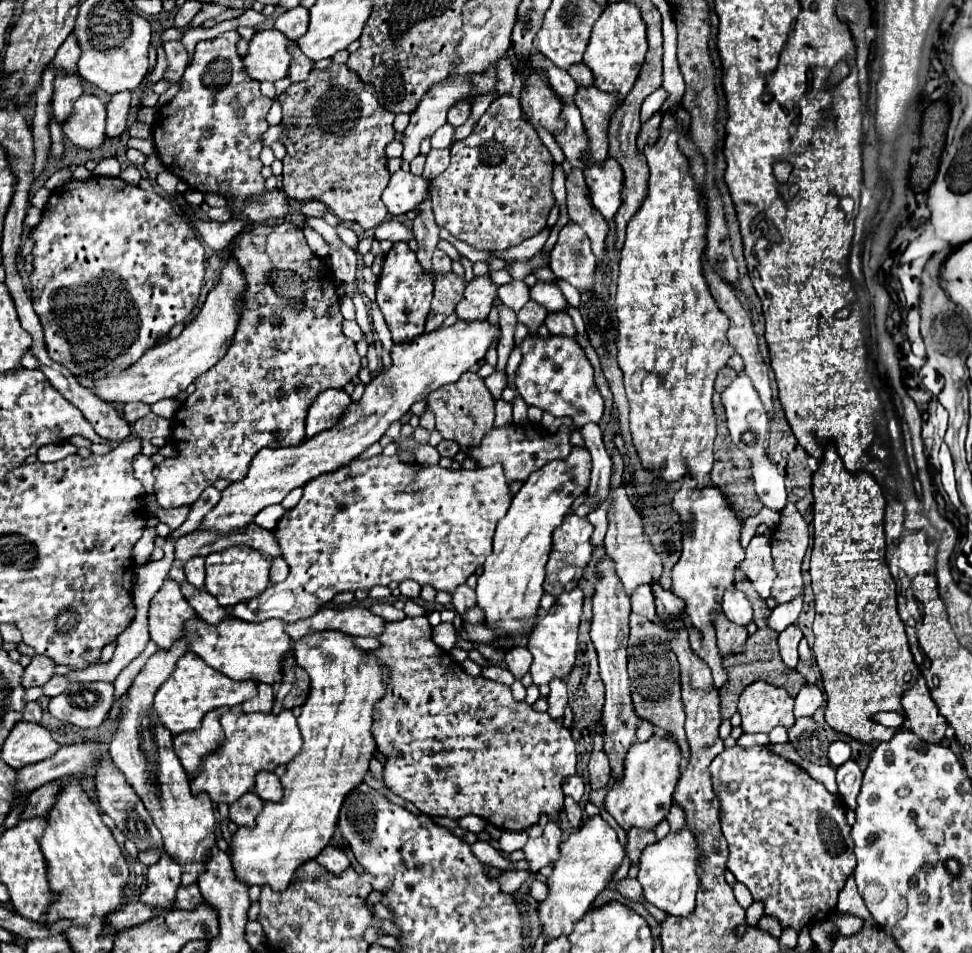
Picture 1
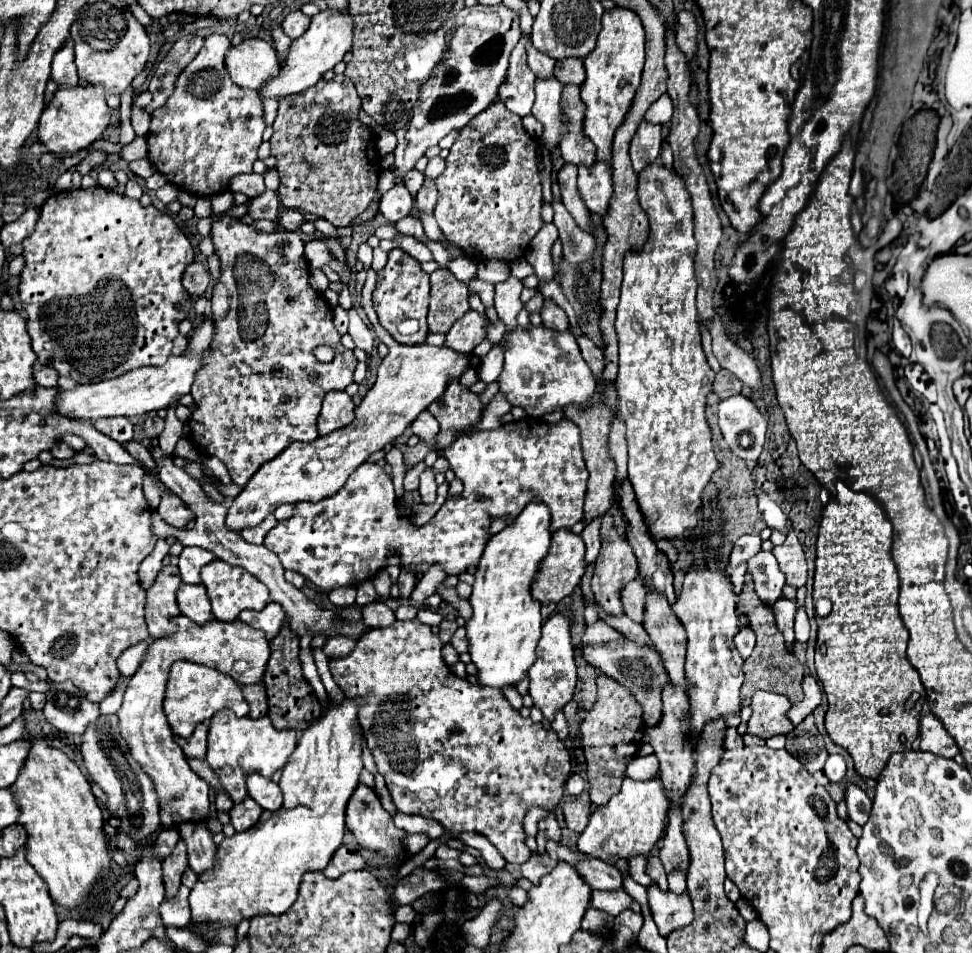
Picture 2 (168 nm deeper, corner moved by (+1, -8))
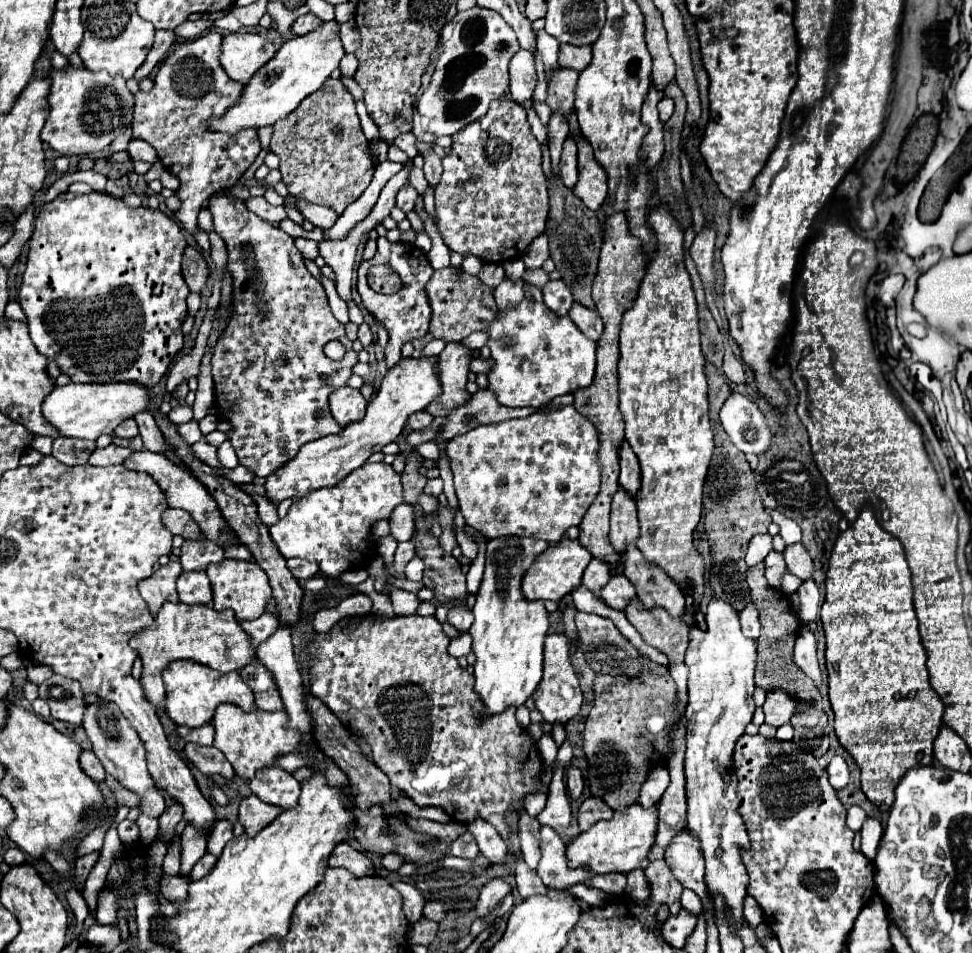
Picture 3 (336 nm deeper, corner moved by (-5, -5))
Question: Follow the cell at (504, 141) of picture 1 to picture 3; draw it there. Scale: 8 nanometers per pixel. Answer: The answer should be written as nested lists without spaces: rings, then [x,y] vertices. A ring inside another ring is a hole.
[[[507,98],[493,100],[483,118],[467,124],[453,136],[451,154],[443,158],[443,176],[435,186],[435,212],[435,224],[447,248],[461,256],[477,256],[483,262],[521,258],[527,246],[543,234],[549,212],[547,180],[541,170],[541,146],[531,132],[521,104]]]

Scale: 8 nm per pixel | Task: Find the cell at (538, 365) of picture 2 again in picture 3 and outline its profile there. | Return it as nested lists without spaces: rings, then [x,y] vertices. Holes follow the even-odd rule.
[[[525,298],[515,308],[497,312],[485,332],[489,332],[487,346],[493,360],[489,390],[495,392],[503,406],[539,408],[555,396],[573,394],[593,382],[595,342],[587,338],[569,316],[557,316],[543,302]]]

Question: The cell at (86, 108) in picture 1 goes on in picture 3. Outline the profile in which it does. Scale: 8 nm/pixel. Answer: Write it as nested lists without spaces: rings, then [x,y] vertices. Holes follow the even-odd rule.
[[[67,64],[63,70],[47,70],[45,78],[51,80],[47,104],[49,104],[49,116],[45,120],[45,126],[41,130],[41,140],[47,142],[53,150],[57,150],[61,156],[83,156],[93,154],[103,148],[107,148],[115,136],[119,136],[133,120],[133,94],[125,86],[125,80],[111,76],[105,70],[91,72],[87,68],[75,68]]]

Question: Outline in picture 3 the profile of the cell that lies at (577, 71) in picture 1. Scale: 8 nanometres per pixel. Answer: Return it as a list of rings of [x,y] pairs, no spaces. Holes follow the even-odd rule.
[[[573,44],[559,46],[559,66],[581,72],[587,68],[589,62],[591,62],[591,46],[573,46]]]

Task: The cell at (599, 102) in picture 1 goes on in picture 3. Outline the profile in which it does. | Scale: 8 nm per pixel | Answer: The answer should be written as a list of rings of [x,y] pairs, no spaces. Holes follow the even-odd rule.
[[[561,66],[553,70],[549,88],[547,88],[547,104],[551,106],[551,110],[561,112],[563,116],[567,116],[569,112],[575,110],[573,102],[575,102],[577,78],[579,78],[579,74],[575,70],[561,68]]]

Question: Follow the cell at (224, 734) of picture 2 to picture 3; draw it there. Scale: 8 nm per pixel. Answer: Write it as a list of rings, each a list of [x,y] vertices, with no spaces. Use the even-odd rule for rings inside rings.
[[[219,704],[213,714],[213,728],[215,746],[225,754],[235,774],[243,780],[251,780],[259,768],[273,766],[277,762],[277,756],[293,752],[299,746],[299,734],[287,728],[287,716],[283,710],[243,712],[239,706]]]

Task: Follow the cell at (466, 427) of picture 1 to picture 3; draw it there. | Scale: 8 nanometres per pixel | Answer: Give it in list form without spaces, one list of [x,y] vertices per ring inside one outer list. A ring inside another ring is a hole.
[[[447,344],[437,360],[441,394],[425,408],[431,416],[447,416],[457,406],[463,406],[471,394],[465,390],[469,374],[471,350],[461,344]]]

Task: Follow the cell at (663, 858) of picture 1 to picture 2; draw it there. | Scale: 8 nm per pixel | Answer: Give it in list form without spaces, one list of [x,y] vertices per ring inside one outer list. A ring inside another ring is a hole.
[[[655,883],[647,887],[647,901],[653,915],[653,921],[659,927],[659,933],[667,937],[671,929],[687,927],[693,921],[693,907],[689,891],[673,893],[661,891]]]

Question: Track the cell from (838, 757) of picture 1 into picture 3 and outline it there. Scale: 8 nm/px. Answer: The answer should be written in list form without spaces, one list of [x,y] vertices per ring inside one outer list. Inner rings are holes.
[[[833,756],[827,766],[827,772],[829,772],[829,782],[835,790],[843,790],[847,786],[849,768],[847,768],[847,762],[843,760],[843,756]]]

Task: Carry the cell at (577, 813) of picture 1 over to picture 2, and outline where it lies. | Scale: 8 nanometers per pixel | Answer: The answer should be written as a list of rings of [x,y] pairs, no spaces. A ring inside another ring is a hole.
[[[571,799],[563,805],[563,815],[565,815],[565,823],[571,831],[581,833],[587,827],[591,809],[587,803],[583,803],[581,799]]]

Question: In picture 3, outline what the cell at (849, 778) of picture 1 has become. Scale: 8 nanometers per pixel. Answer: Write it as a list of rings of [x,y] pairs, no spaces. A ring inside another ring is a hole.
[[[867,818],[865,824],[863,824],[863,828],[861,828],[861,852],[869,860],[875,860],[875,856],[877,856],[881,834],[883,834],[883,828],[881,828],[879,820]]]

